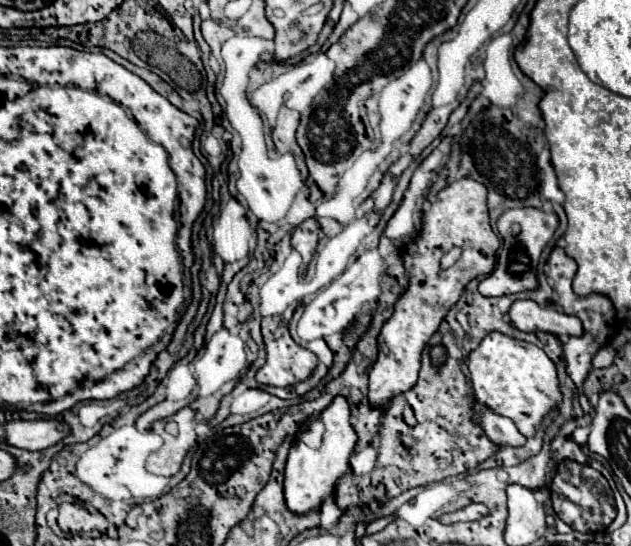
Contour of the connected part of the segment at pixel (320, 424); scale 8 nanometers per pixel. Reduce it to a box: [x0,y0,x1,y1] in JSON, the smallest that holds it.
[284,395,356,513]

